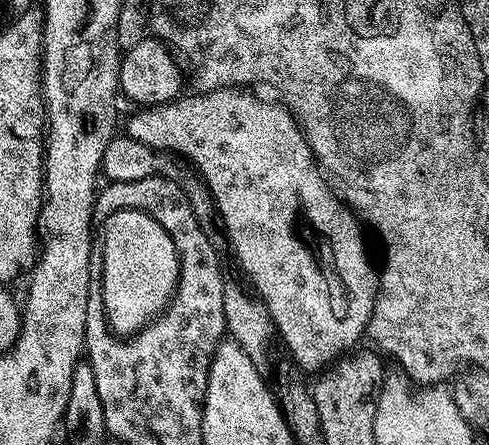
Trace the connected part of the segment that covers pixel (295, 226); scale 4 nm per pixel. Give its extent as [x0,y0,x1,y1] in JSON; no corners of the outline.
[125,88,380,373]

